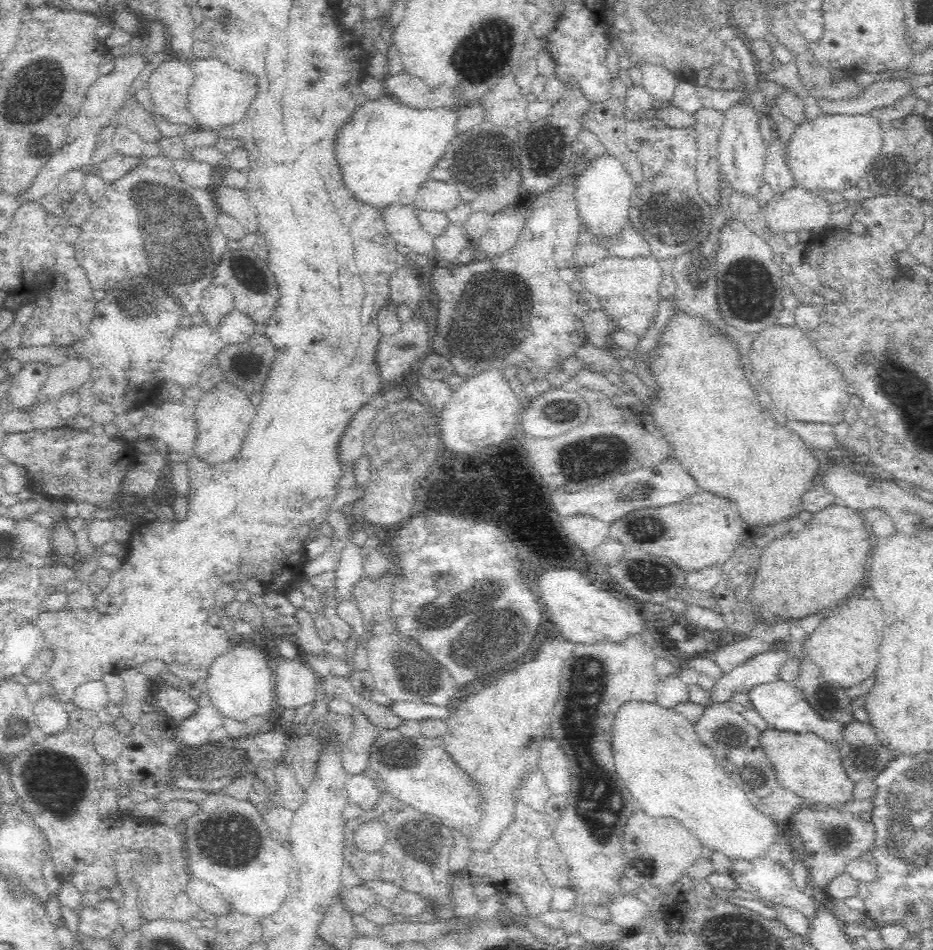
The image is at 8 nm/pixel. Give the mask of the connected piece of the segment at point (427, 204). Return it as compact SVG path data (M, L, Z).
M428 180L422 184L420 192L416 194L416 206L422 210L432 210L432 212L448 212L456 208L460 202L460 194L452 184Z

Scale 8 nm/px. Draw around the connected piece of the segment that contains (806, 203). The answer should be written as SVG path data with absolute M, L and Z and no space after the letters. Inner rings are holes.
M790 188L782 194L775 194L762 215L766 230L772 236L831 226L828 206L802 188Z

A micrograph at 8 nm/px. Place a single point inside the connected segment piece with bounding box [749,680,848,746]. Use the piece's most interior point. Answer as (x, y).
(784, 708)

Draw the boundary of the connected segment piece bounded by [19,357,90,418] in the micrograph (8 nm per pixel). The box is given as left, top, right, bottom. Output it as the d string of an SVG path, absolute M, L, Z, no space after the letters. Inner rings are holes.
M65 358L60 364L52 366L52 370L48 372L48 378L44 380L40 390L36 392L36 398L32 404L24 406L19 410L30 417L33 412L48 402L56 402L60 400L66 392L84 392L90 378L90 364L86 364L86 360L78 360L78 358Z

